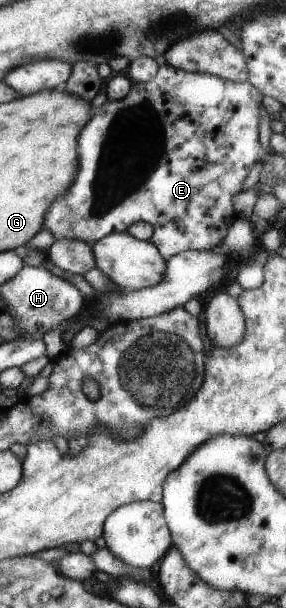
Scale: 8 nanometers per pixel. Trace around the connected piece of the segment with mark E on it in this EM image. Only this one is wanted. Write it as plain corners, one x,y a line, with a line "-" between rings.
167,64
159,67
149,82
132,82
123,100
104,103
83,128
78,139
78,152
83,148
78,175
69,190
53,198
42,228
47,228
55,240
81,240
93,245
107,234
127,231
131,224
144,221
154,226
151,240
165,259
189,250
211,251
226,239
235,220
233,196
243,190
243,180
259,160
261,94
248,81
224,80

